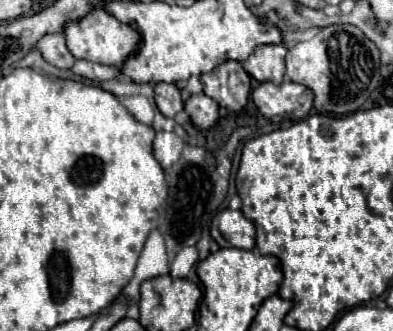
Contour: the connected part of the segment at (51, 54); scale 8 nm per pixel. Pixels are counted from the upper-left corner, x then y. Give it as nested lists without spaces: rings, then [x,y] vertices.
[[[47,34],[37,42],[39,52],[43,54],[43,58],[57,66],[57,68],[71,68],[75,64],[73,54],[67,50],[65,44],[65,36],[63,34]]]

